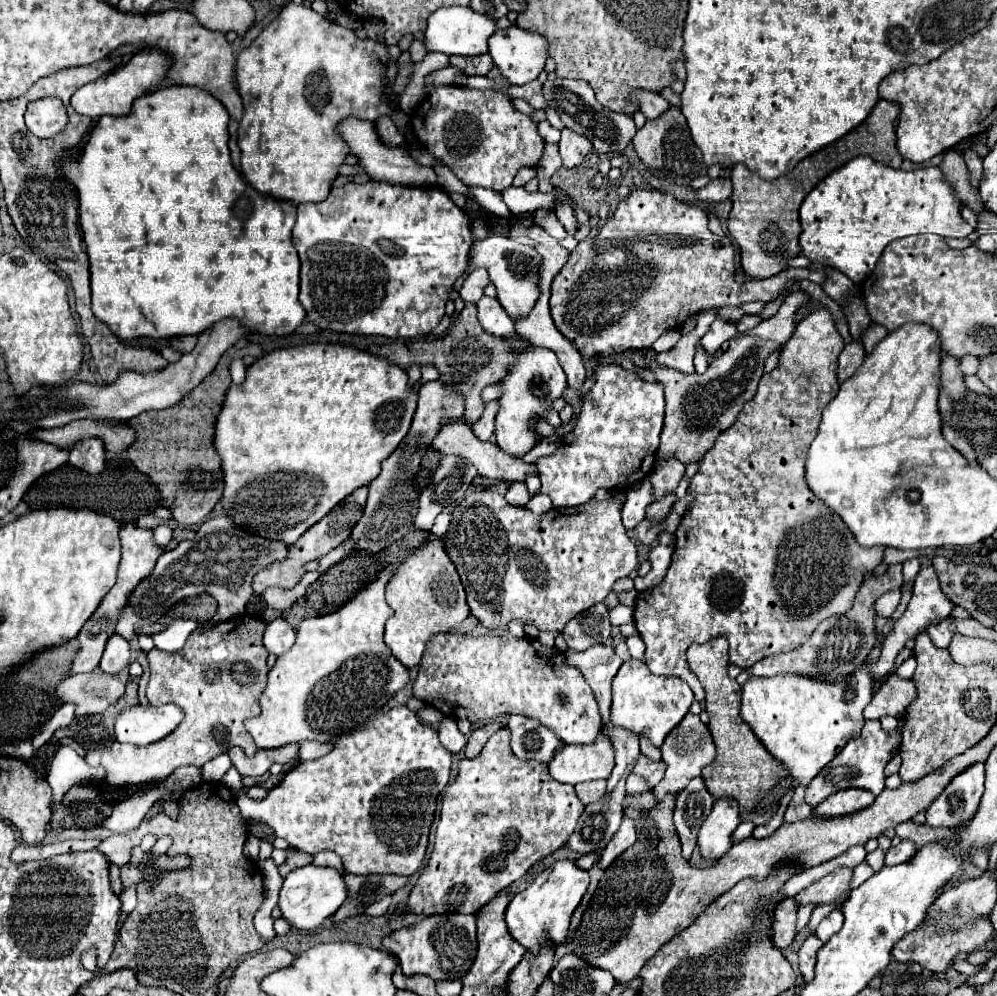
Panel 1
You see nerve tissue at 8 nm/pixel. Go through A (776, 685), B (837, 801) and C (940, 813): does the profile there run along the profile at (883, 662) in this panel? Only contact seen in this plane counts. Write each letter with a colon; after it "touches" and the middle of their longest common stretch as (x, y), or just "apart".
A: touches (873, 661)
B: apart
C: apart

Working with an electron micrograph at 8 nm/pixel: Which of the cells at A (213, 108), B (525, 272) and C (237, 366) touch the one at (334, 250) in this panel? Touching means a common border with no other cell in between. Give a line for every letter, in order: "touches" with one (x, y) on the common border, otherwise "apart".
A: touches (300, 265)
B: touches (467, 265)
C: apart

